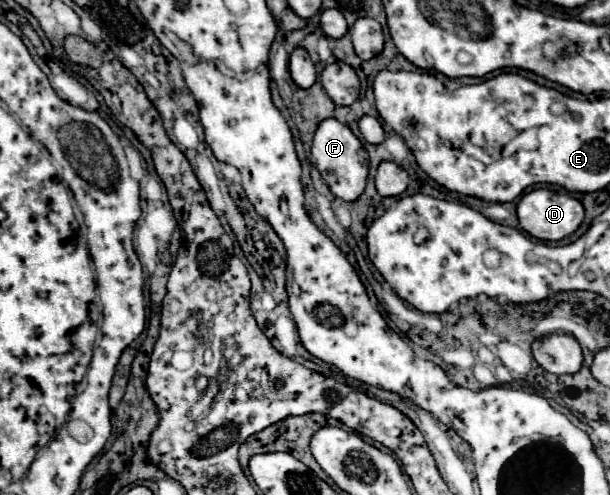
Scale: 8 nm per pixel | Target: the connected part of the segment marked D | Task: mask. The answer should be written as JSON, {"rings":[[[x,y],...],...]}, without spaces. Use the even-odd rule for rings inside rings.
{"rings":[[[538,188],[524,194],[518,202],[516,212],[518,212],[520,228],[538,240],[560,240],[568,234],[574,234],[584,220],[584,208],[576,198],[568,194],[558,194],[548,188]]]}

